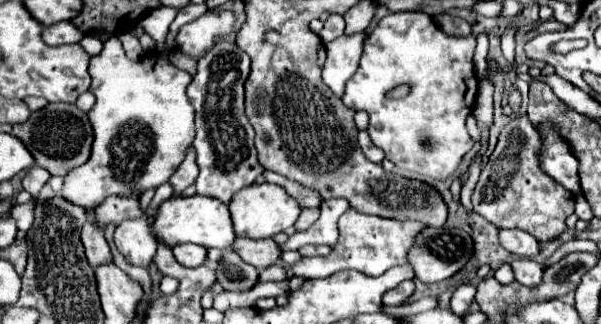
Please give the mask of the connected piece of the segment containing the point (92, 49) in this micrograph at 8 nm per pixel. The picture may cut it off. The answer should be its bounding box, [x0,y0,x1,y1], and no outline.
[79,35,103,55]

